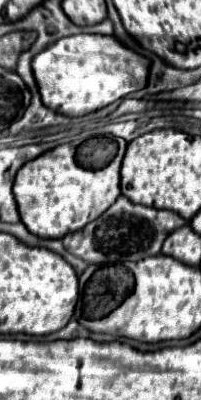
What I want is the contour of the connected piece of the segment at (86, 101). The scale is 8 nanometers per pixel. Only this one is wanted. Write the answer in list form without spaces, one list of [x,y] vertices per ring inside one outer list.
[[[75,34],[61,38],[39,52],[31,60],[33,76],[39,86],[41,100],[47,108],[63,116],[85,116],[105,108],[131,92],[145,88],[149,76],[149,60],[115,36],[103,34]]]

